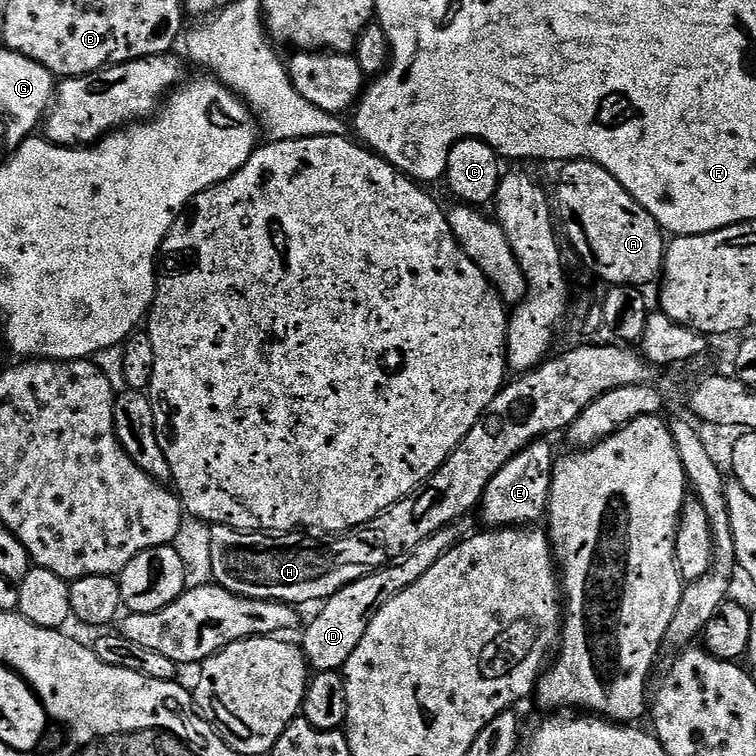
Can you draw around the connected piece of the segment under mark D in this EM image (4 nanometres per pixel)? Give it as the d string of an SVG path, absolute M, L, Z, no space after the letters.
M449 526L438 530L426 542L419 544L413 552L408 553L403 560L396 561L395 564L389 564L386 568L378 568L369 571L367 576L359 576L356 580L350 581L342 590L338 590L330 599L323 601L320 613L313 618L303 629L304 640L302 647L304 655L308 657L308 663L316 672L334 672L343 669L344 664L358 650L358 644L366 634L374 614L386 602L410 586L418 582L420 578L440 558L445 556L450 549L458 542L457 529Z

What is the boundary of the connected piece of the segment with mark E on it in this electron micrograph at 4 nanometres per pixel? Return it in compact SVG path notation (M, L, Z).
M542 439L526 446L490 480L482 501L484 520L488 523L485 525L489 529L536 526L547 517L548 503L552 501L552 472L558 459L558 452L548 443L547 439Z

